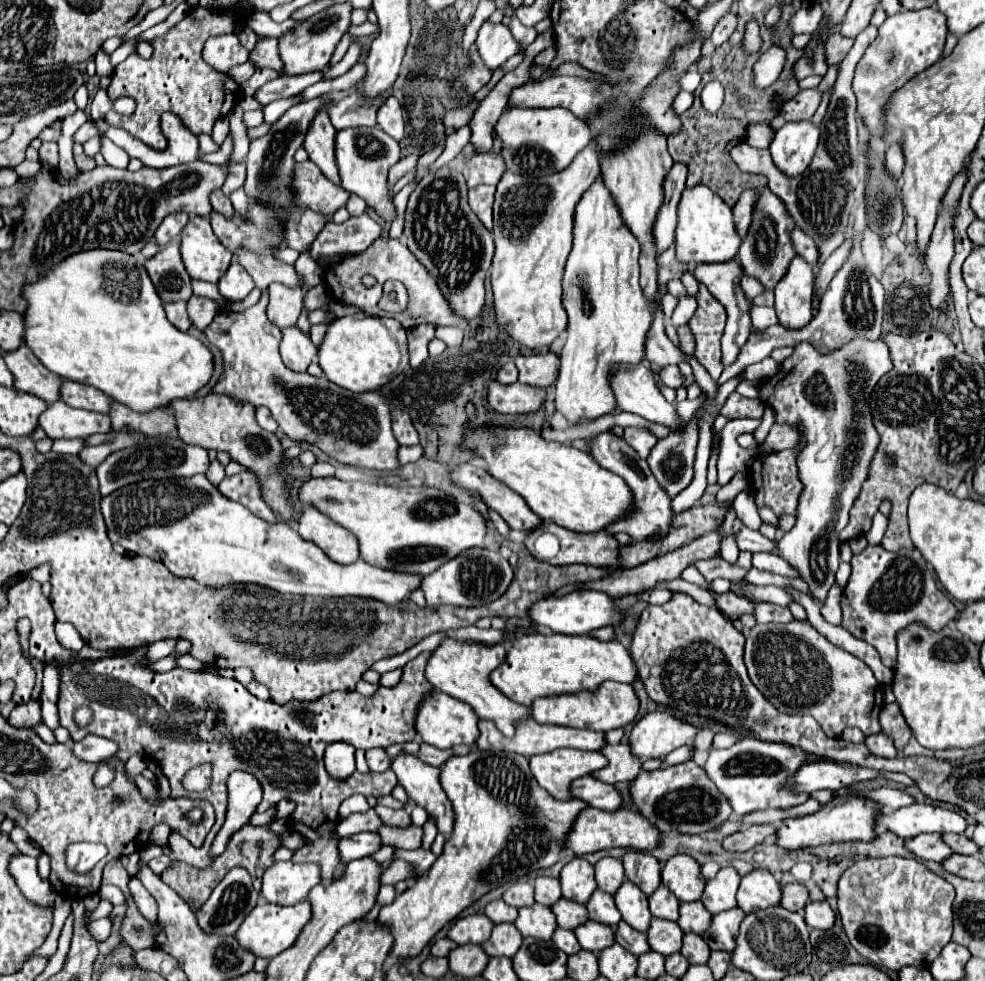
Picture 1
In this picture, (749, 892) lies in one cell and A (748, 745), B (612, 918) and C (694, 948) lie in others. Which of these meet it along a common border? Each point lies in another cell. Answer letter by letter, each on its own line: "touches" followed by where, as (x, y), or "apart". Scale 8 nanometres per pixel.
A: apart
B: apart
C: apart

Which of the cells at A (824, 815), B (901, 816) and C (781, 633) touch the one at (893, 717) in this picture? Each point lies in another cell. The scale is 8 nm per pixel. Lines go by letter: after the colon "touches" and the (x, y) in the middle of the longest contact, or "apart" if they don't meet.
A: apart
B: apart
C: touches (878, 717)

